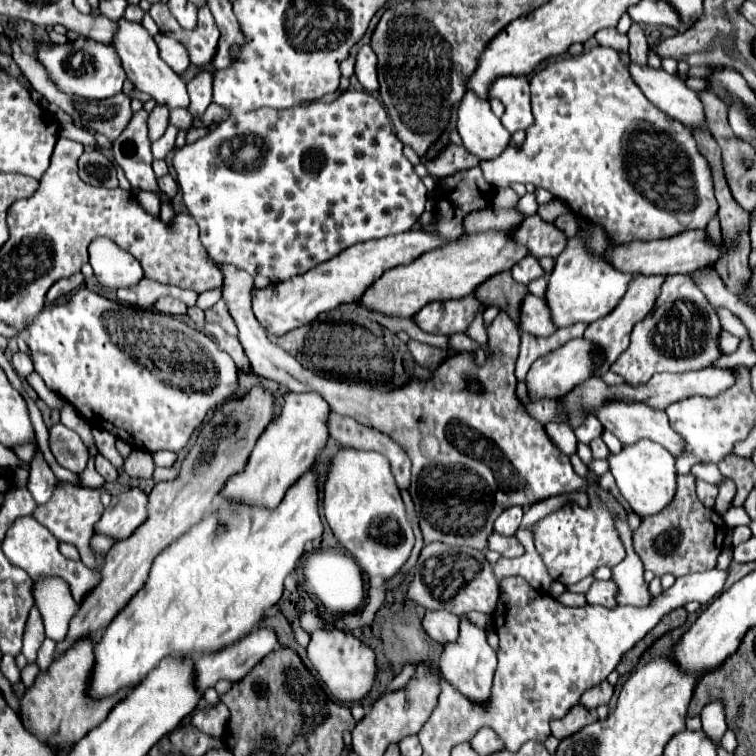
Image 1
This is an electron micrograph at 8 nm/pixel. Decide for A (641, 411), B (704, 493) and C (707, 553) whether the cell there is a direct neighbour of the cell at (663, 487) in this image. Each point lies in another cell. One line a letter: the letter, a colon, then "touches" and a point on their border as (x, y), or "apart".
A: touches (653, 442)
B: apart
C: touches (668, 504)

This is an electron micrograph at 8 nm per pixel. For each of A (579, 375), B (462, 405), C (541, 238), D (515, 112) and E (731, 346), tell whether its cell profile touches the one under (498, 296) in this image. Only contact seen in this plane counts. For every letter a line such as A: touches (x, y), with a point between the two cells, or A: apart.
A: apart
B: touches (508, 315)
C: apart
D: apart
E: apart

